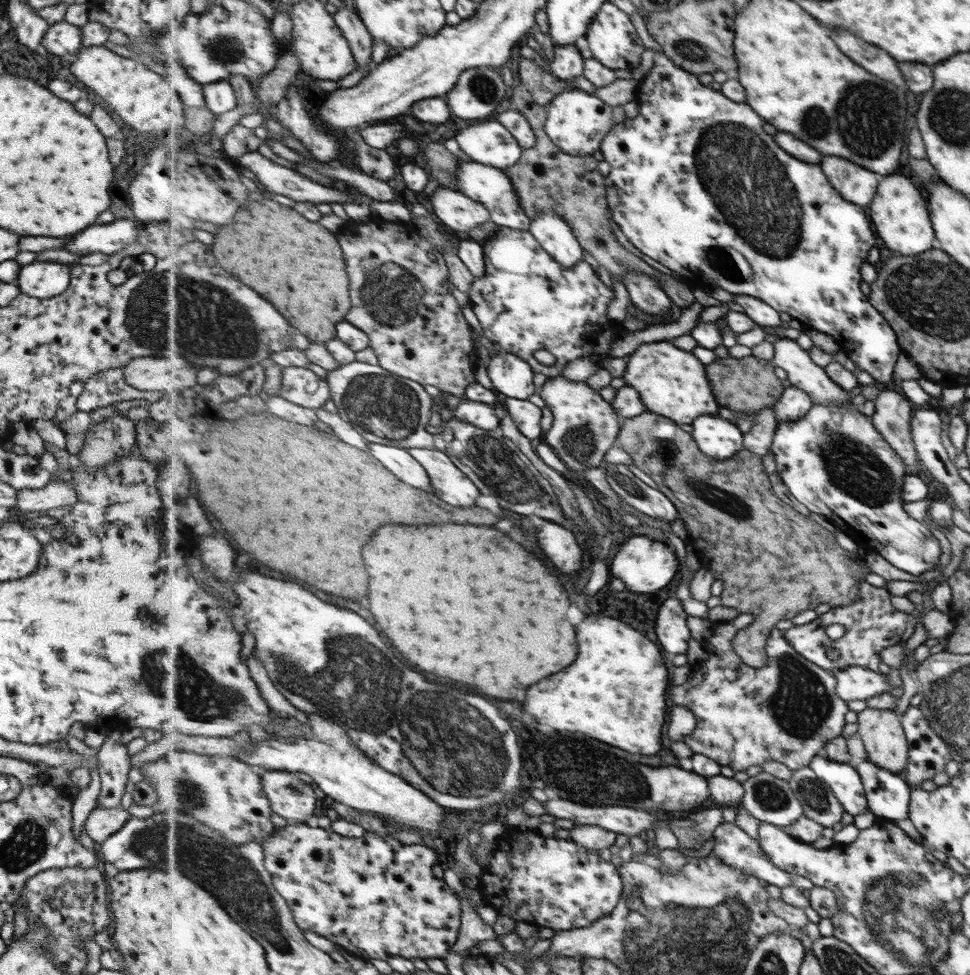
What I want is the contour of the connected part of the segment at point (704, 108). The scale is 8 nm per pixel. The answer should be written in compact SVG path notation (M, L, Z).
M663 50L655 52L654 63L650 73L643 78L638 90L637 103L639 104L638 115L634 118L625 118L622 123L617 123L610 130L602 142L601 152L603 158L610 165L607 176L608 201L613 221L618 225L623 234L634 247L661 265L669 268L686 280L687 286L699 290L713 290L716 286L733 295L746 294L763 299L767 304L775 307L779 312L789 314L792 319L799 321L804 329L815 329L819 333L831 335L838 348L845 352L854 366L861 368L877 382L882 382L889 387L897 389L897 381L893 377L892 370L899 356L899 340L889 322L881 316L881 313L867 302L865 294L859 290L859 271L867 259L867 252L871 246L875 246L875 236L871 232L871 224L865 218L865 210L851 202L845 202L833 188L827 176L823 174L823 168L819 164L807 164L803 160L793 158L787 154L779 144L773 140L771 134L763 130L763 118L749 106L749 104L737 104L725 94L707 87L699 82L699 78L687 69L681 68L674 63Z

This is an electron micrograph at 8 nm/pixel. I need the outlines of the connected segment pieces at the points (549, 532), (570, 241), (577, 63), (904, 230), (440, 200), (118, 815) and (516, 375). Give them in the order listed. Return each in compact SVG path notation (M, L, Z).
M545 519L545 523L539 528L539 540L547 556L553 560L553 564L557 564L561 572L575 574L577 570L581 570L583 550L579 548L571 529Z
M543 212L541 216L533 218L529 230L542 244L542 248L546 249L550 253L550 256L564 267L573 268L583 262L584 249L578 242L578 237L575 236L574 229L557 212Z
M575 44L558 46L551 50L547 67L557 81L571 81L577 76L584 76L585 59Z
M899 174L883 176L877 188L879 188L879 196L876 195L868 205L871 211L869 217L871 224L874 225L875 234L883 240L883 244L889 250L899 252L901 256L913 256L929 250L933 242L933 230L925 208L925 200L921 198L921 190L909 178Z
M441 186L431 198L434 215L443 226L449 230L463 231L469 234L472 228L491 221L491 212L481 202L477 202L464 196L460 191L451 190Z
M121 806L114 808L98 808L89 812L83 824L83 832L91 840L100 843L114 832L117 832L125 821L135 813L134 810L125 811Z
M497 353L489 359L488 373L494 388L507 397L531 398L537 391L532 366L513 353Z

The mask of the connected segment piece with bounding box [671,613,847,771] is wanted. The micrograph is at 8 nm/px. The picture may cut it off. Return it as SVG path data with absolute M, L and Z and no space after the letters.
M740 613L729 622L716 624L714 635L705 642L705 646L721 660L721 668L725 670L707 670L707 678L703 680L691 678L683 686L671 690L671 700L685 706L697 717L697 729L691 736L685 736L685 742L693 748L693 752L704 754L734 771L745 771L749 766L762 767L768 760L781 761L791 770L799 770L810 766L819 756L819 751L823 751L832 739L839 737L841 726L845 724L843 716L847 712L847 704L841 697L835 696L835 678L831 676L831 672L798 653L786 639L785 632L776 627L770 632L766 642L769 660L765 668L752 668L751 665L744 664L735 650L734 640L754 620L755 615Z

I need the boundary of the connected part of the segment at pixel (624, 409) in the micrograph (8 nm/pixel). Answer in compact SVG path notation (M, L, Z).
M659 341L642 344L630 356L631 360L627 362L629 368L624 371L629 386L616 390L612 402L621 418L639 416L649 408L652 413L671 418L676 423L692 425L700 416L719 414L720 404L708 377L706 364L692 352L676 348L674 343Z

